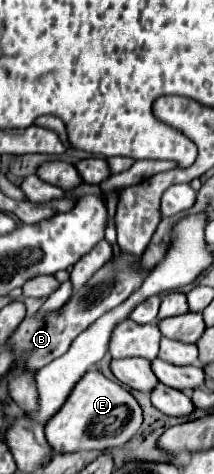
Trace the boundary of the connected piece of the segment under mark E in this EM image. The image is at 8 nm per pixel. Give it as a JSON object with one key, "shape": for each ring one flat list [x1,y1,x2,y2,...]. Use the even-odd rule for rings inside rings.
{"shape":[[88,371,72,389,66,403,60,411,44,425,46,441,52,445,52,451,86,451,100,449,106,451,110,447,118,447,124,439,130,439,136,429,142,425,142,409,138,401,122,389,118,383,106,379,98,371]]}

